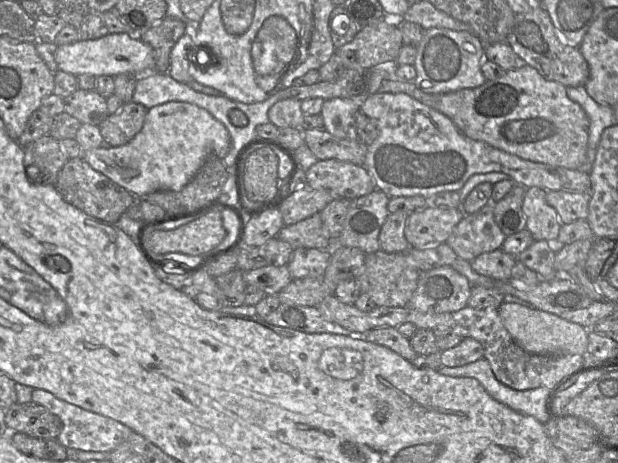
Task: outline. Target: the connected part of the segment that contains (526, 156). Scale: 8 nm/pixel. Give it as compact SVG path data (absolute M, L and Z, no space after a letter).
M525 64L477 88L443 94L426 94L413 82L393 76L385 79L380 92L406 93L447 116L466 137L516 155L524 160L578 170L586 160L589 118L582 107L569 99L566 87L543 78Z

